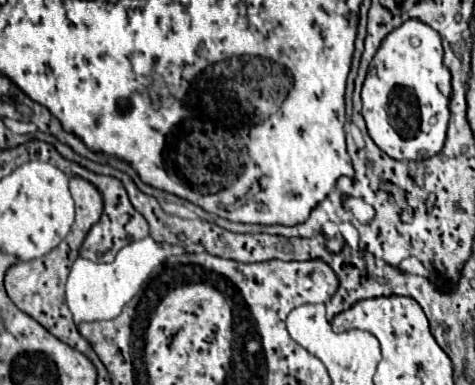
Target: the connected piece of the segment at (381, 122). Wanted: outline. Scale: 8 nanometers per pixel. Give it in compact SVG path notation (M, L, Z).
M408 19L382 39L362 87L362 117L372 141L398 161L428 159L442 151L450 109L450 71L442 63L440 35L418 19Z

